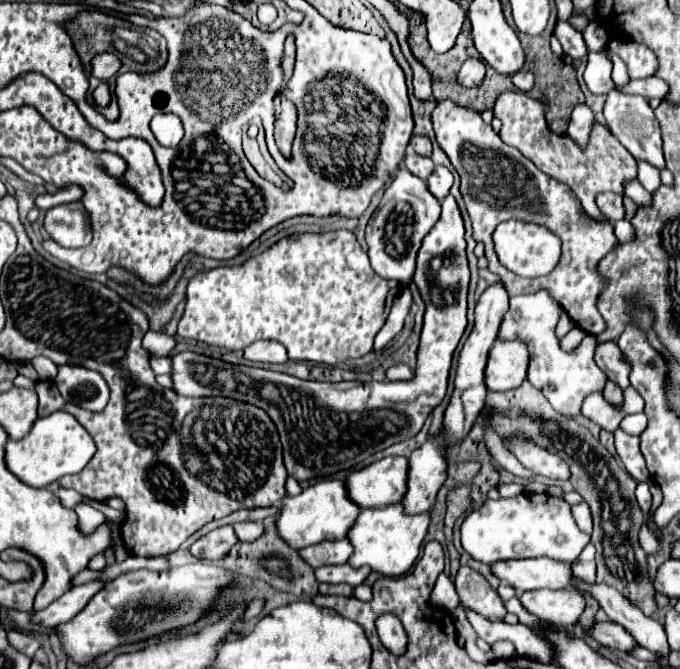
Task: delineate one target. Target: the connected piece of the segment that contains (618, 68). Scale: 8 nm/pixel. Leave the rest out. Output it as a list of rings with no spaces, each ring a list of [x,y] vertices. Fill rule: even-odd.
[[[608,47],[605,49],[605,52],[610,58],[613,65],[612,79],[615,84],[619,87],[627,84],[630,81],[630,78],[627,73],[627,67],[623,63],[622,59],[613,52],[611,52]]]

